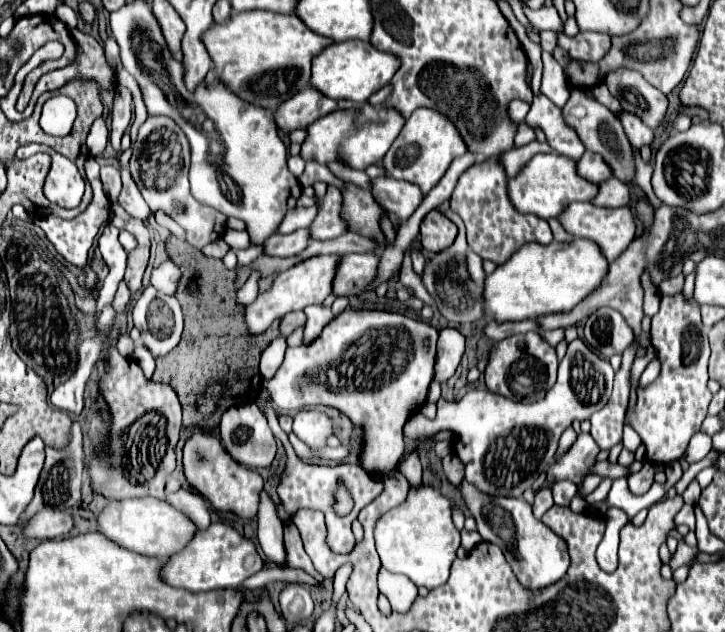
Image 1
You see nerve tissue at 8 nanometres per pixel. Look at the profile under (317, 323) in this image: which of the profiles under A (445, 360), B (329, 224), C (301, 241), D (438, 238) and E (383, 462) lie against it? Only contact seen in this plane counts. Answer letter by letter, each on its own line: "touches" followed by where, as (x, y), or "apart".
A: apart
B: apart
C: apart
D: apart
E: touches (320, 332)

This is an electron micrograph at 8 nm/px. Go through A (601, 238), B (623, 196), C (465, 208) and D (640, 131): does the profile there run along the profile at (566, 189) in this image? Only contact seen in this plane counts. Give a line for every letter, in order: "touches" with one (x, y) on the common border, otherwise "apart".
A: touches (573, 203)
B: touches (596, 194)
C: touches (518, 208)
D: apart

